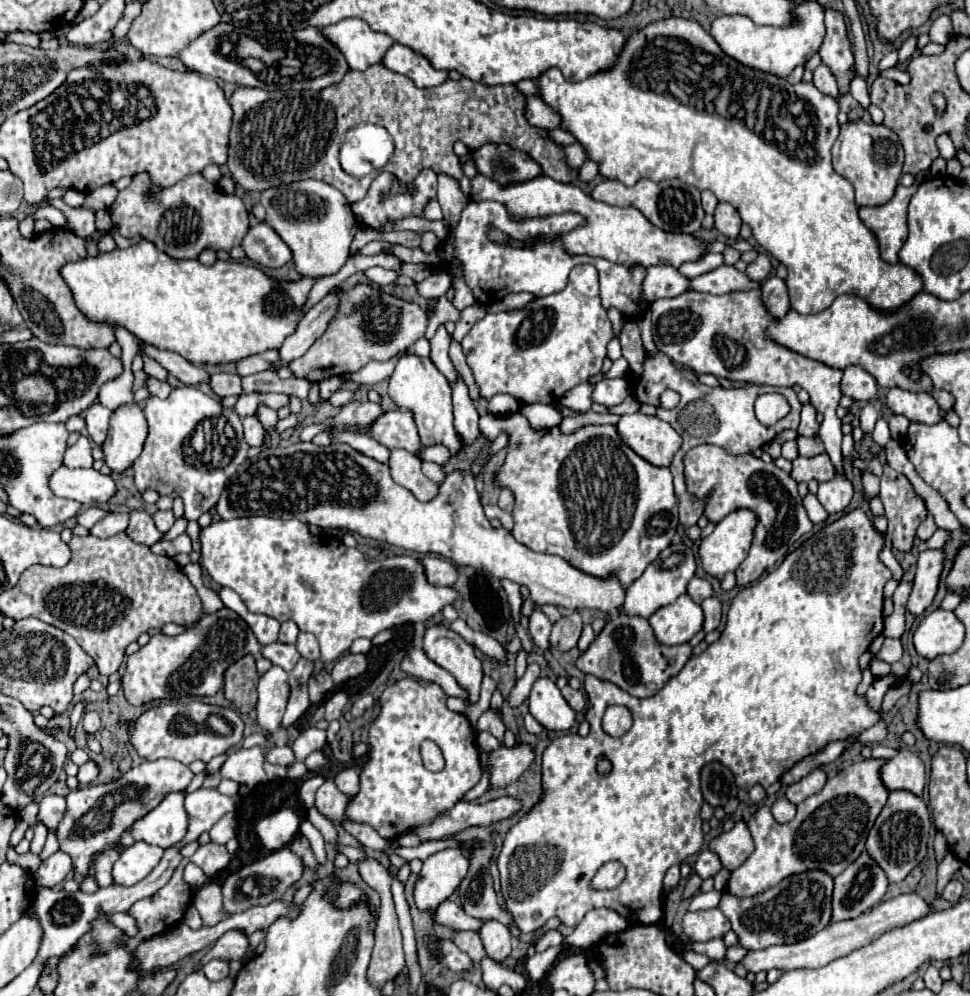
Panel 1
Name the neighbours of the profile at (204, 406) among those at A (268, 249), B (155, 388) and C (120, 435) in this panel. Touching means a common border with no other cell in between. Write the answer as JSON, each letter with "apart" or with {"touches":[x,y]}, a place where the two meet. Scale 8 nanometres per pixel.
{"A":"apart","B":{"touches":[160,397]},"C":{"touches":[145,438]}}

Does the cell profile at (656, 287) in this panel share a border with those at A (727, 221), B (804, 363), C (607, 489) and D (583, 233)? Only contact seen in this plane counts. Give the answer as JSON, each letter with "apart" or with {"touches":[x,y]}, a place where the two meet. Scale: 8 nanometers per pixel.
{"A":"apart","B":{"touches":[668,297]},"C":"apart","D":{"touches":[662,264]}}

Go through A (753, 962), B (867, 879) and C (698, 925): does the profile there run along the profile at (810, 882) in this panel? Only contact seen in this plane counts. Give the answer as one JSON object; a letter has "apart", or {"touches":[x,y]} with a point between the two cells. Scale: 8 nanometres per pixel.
{"A":{"touches":[790,943]},"B":{"touches":[831,901]},"C":{"touches":[725,916]}}

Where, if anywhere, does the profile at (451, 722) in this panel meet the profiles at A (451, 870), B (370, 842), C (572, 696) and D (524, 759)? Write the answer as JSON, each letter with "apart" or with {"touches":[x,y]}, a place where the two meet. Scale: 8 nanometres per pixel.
{"A":"apart","B":{"touches":[370,826]},"C":"apart","D":{"touches":[479,760]}}

